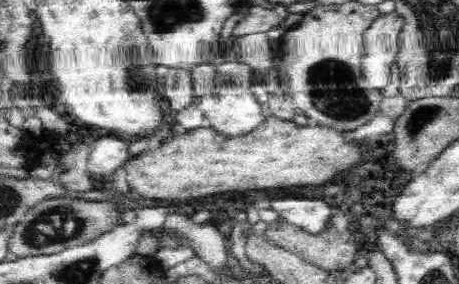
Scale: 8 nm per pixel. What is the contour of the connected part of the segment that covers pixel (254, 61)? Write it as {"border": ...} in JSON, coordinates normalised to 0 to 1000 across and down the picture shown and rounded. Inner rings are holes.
{"border":[[[577,116],[529,123],[512,144],[514,187],[527,222],[538,222],[553,246],[556,292],[575,278],[582,243],[593,239],[595,194],[588,134]]]}

